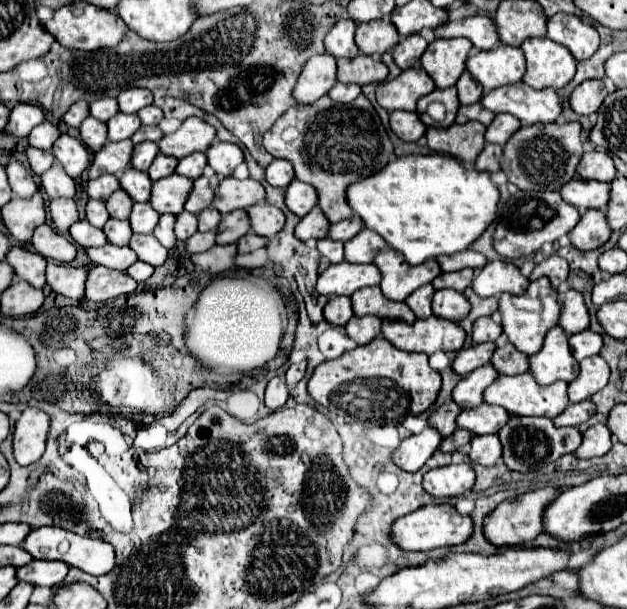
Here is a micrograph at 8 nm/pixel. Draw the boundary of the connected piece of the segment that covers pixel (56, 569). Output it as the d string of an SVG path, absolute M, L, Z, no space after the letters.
M32 560L30 564L16 568L18 582L28 582L32 586L56 586L62 584L68 572L68 564L64 562L40 562Z

